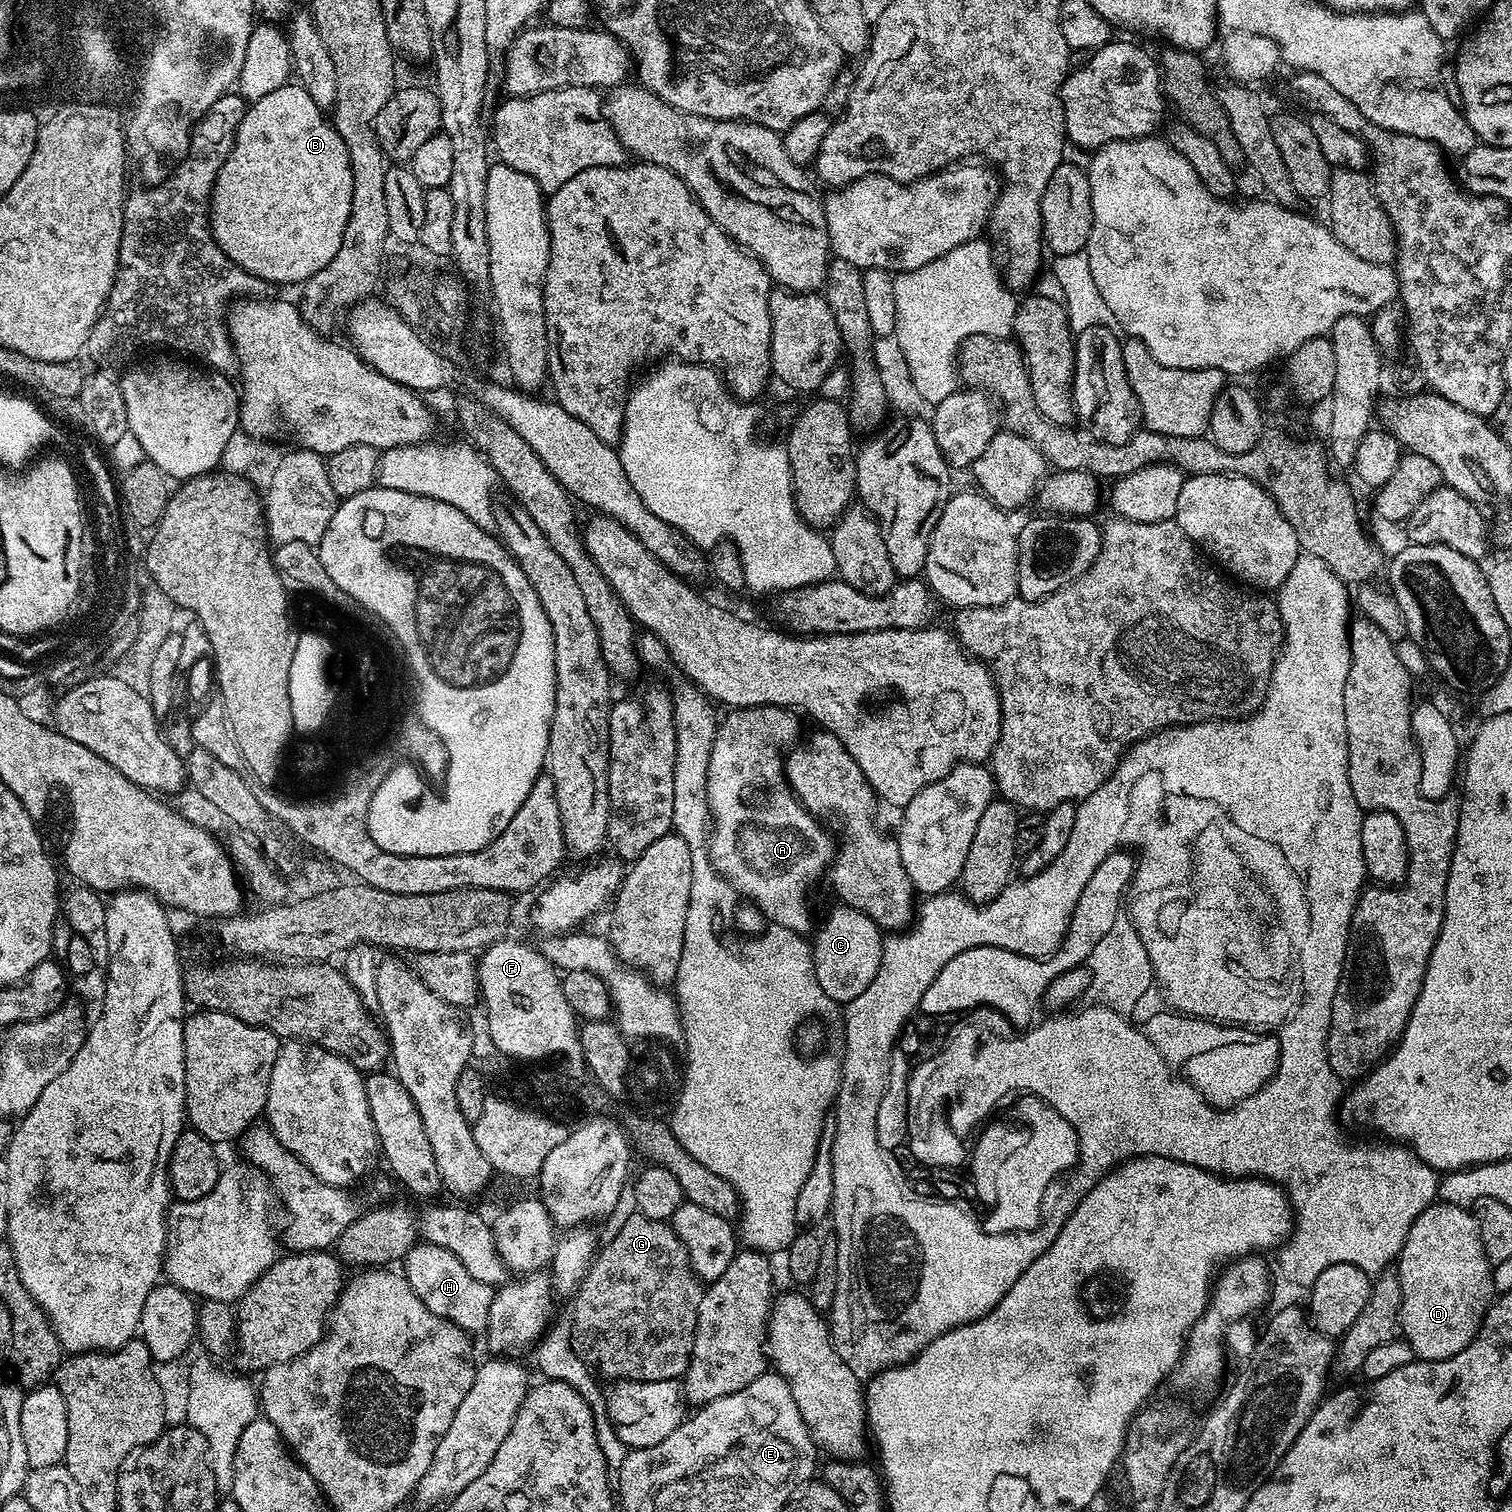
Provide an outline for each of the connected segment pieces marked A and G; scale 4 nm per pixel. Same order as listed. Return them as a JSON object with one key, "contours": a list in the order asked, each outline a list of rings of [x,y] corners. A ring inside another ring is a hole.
{"contours":[[[[765,704],[763,708],[738,708],[727,714],[729,716],[725,720],[723,717],[716,729],[710,750],[710,770],[706,774],[708,809],[712,815],[708,856],[712,859],[714,870],[722,874],[733,893],[737,897],[744,896],[740,898],[755,904],[763,912],[765,921],[801,934],[807,933],[807,928],[813,927],[812,916],[808,913],[807,892],[823,872],[825,875],[829,871],[834,859],[834,840],[824,833],[824,828],[820,825],[823,823],[811,812],[807,812],[792,789],[785,786],[784,756],[780,748],[791,749],[801,739],[801,717],[795,711],[777,708],[775,704]],[[754,782],[764,788],[772,788],[768,797],[761,802],[760,808],[748,804],[744,797]]],[[[635,1214],[604,1245],[570,1300],[574,1310],[573,1350],[584,1358],[596,1356],[597,1366],[616,1380],[680,1380],[692,1357],[698,1302],[702,1302],[705,1290],[705,1285],[692,1272],[684,1244],[671,1223]]]]}

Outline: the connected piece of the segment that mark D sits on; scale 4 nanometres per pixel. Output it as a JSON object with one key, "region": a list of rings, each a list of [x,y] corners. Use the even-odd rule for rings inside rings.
{"region":[[[1433,1202],[1429,1208],[1422,1210],[1422,1214],[1418,1214],[1418,1218],[1414,1218],[1398,1257],[1398,1275],[1402,1288],[1402,1336],[1410,1342],[1417,1358],[1445,1360],[1462,1351],[1480,1333],[1488,1305],[1494,1299],[1492,1269],[1493,1265],[1486,1258],[1486,1250],[1482,1250],[1482,1234],[1478,1234],[1476,1217],[1467,1207]]]}

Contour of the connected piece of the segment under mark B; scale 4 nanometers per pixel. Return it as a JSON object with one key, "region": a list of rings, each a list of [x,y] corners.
{"region":[[[287,82],[265,97],[251,101],[237,126],[236,141],[212,189],[210,217],[213,238],[230,261],[269,286],[303,285],[305,280],[318,274],[334,254],[338,254],[342,234],[346,234],[354,194],[350,154],[335,123],[324,116],[327,116],[325,109],[320,108],[297,82]]]}

